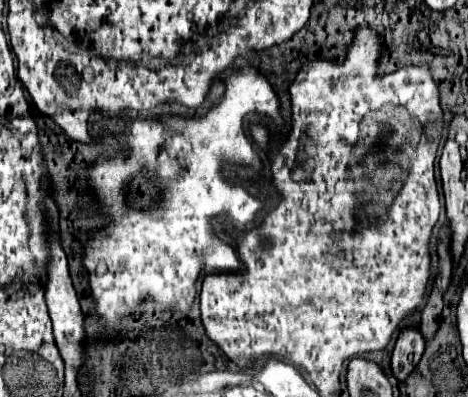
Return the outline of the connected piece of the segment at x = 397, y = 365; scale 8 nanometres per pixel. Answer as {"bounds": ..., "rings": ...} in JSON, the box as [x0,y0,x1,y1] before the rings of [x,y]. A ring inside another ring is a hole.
{"bounds":[391,327,425,381],"rings":[[[407,327],[399,333],[391,353],[391,369],[399,381],[405,381],[405,377],[413,371],[413,367],[423,355],[423,349],[425,339],[417,327]]]}

